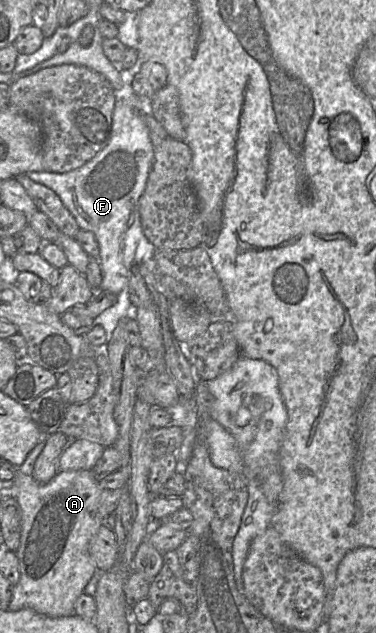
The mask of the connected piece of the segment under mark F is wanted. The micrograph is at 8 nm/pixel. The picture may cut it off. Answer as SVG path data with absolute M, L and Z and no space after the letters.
M136 94L127 99L116 100L108 144L81 167L65 173L25 173L33 181L52 189L79 227L94 233L99 245L98 261L102 274L100 290L117 296L123 288L128 287L130 269L135 264L136 249L145 237L139 199L152 167L154 146L140 111L143 111L143 104Z

